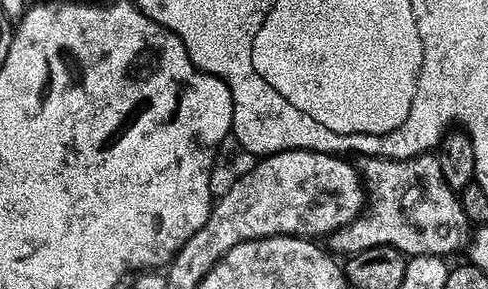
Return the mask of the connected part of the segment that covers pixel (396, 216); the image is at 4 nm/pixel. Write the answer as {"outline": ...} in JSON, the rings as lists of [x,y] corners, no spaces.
{"outline":[[[423,153],[411,159],[379,159],[366,157],[361,160],[360,174],[366,189],[367,204],[364,213],[346,227],[329,236],[328,247],[335,256],[349,257],[373,247],[394,247],[403,255],[440,255],[450,257],[453,251],[467,246],[472,234],[471,224],[466,222],[462,200],[449,187],[441,172],[437,154]]]}

